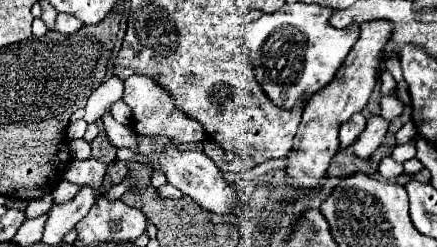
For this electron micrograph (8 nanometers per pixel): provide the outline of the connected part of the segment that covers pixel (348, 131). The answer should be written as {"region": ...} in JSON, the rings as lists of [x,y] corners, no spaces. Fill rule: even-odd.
{"region":[[[353,114],[351,120],[343,122],[343,126],[339,128],[339,142],[341,146],[349,146],[353,140],[357,140],[357,136],[363,132],[367,120],[363,114]]]}

